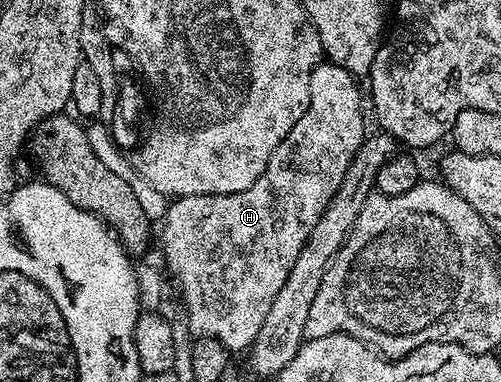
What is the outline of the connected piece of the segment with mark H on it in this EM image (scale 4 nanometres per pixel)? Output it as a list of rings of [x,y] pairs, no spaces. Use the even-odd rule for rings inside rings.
[[[322,60],[315,68],[315,72],[311,72],[311,100],[307,112],[303,112],[299,124],[295,124],[295,128],[291,128],[291,132],[287,132],[287,136],[281,141],[279,148],[275,148],[275,152],[269,157],[267,168],[261,173],[259,180],[255,180],[255,184],[251,184],[251,188],[234,194],[183,196],[182,198],[174,198],[168,203],[163,215],[165,227],[161,230],[161,250],[165,253],[165,262],[169,265],[169,270],[173,273],[178,288],[181,289],[181,302],[185,305],[183,317],[189,323],[190,335],[198,338],[211,336],[215,340],[219,340],[219,344],[223,344],[230,352],[248,351],[255,340],[255,336],[259,336],[259,328],[263,325],[267,311],[271,309],[275,296],[279,296],[279,288],[283,288],[283,284],[287,284],[287,276],[290,275],[295,260],[299,260],[299,252],[303,252],[303,244],[307,244],[307,236],[311,236],[311,230],[315,228],[315,224],[319,224],[319,216],[323,216],[323,212],[327,208],[331,196],[335,196],[339,184],[343,184],[343,172],[347,172],[355,152],[367,137],[365,114],[361,111],[363,86],[362,83],[360,86],[357,82],[360,82],[358,75],[347,72],[347,68],[328,60]]]

